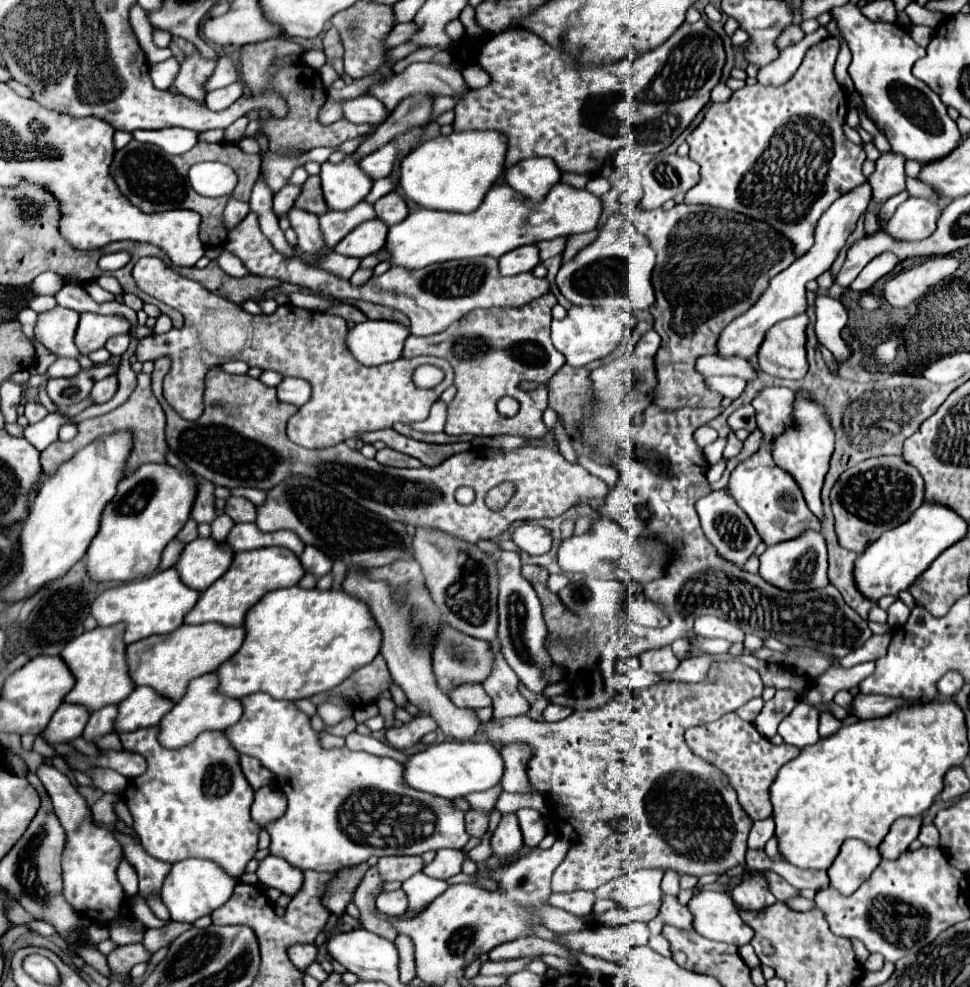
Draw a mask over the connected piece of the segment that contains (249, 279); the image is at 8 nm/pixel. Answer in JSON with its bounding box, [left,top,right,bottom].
[175,264,279,304]

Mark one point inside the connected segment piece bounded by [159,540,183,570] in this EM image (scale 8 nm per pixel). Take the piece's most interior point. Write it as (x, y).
(169, 557)

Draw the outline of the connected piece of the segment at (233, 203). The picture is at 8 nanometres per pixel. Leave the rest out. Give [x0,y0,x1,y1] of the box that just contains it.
[223,196,249,230]

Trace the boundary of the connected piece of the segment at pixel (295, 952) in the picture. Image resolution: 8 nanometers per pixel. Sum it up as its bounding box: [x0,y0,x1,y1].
[289,944,317,970]

